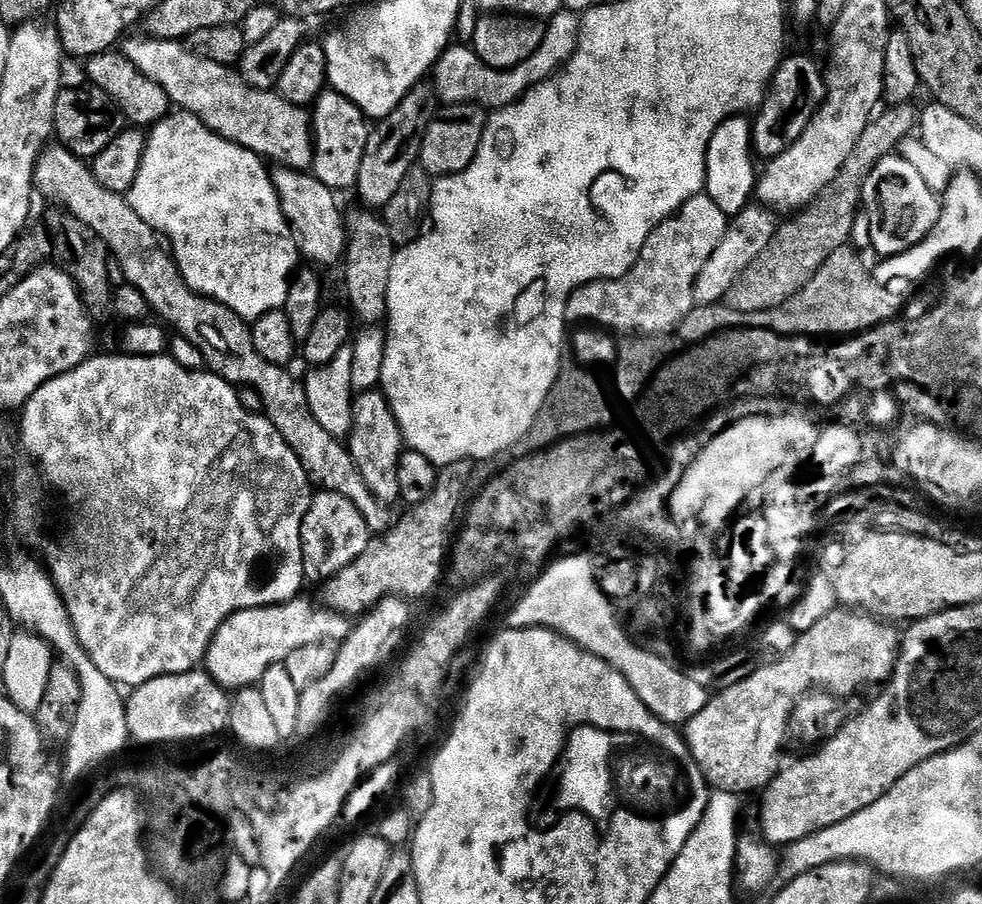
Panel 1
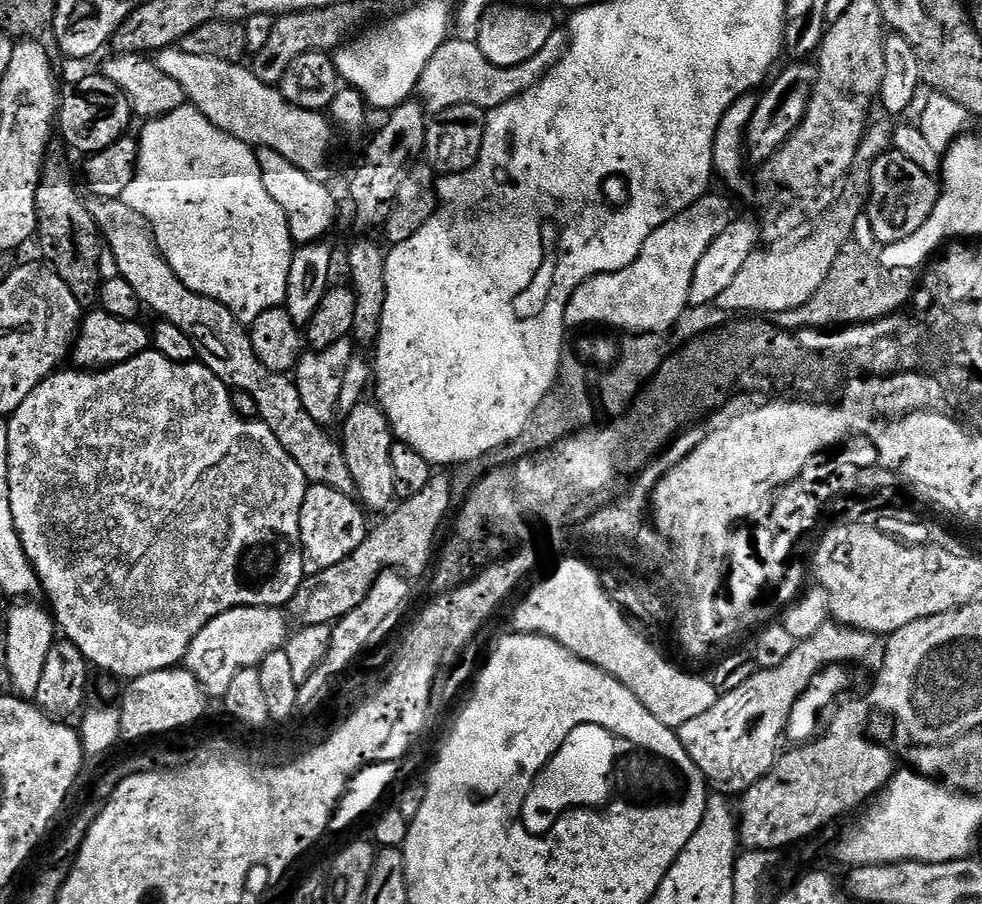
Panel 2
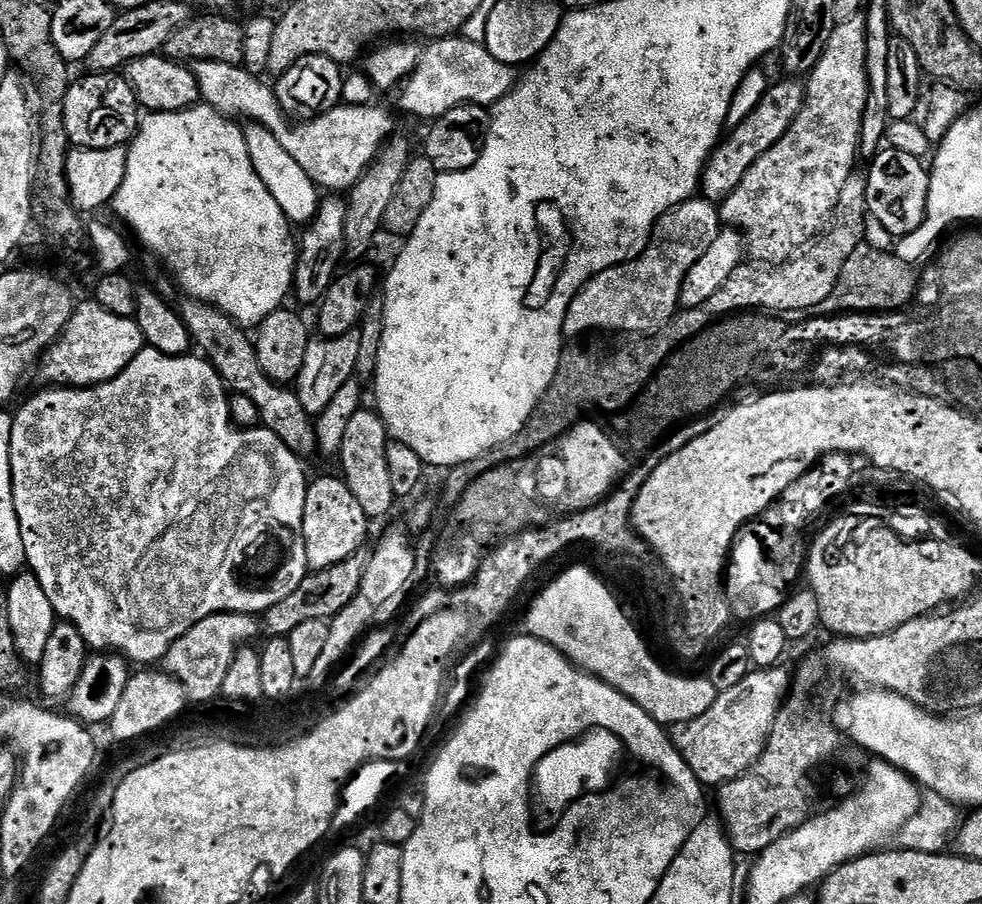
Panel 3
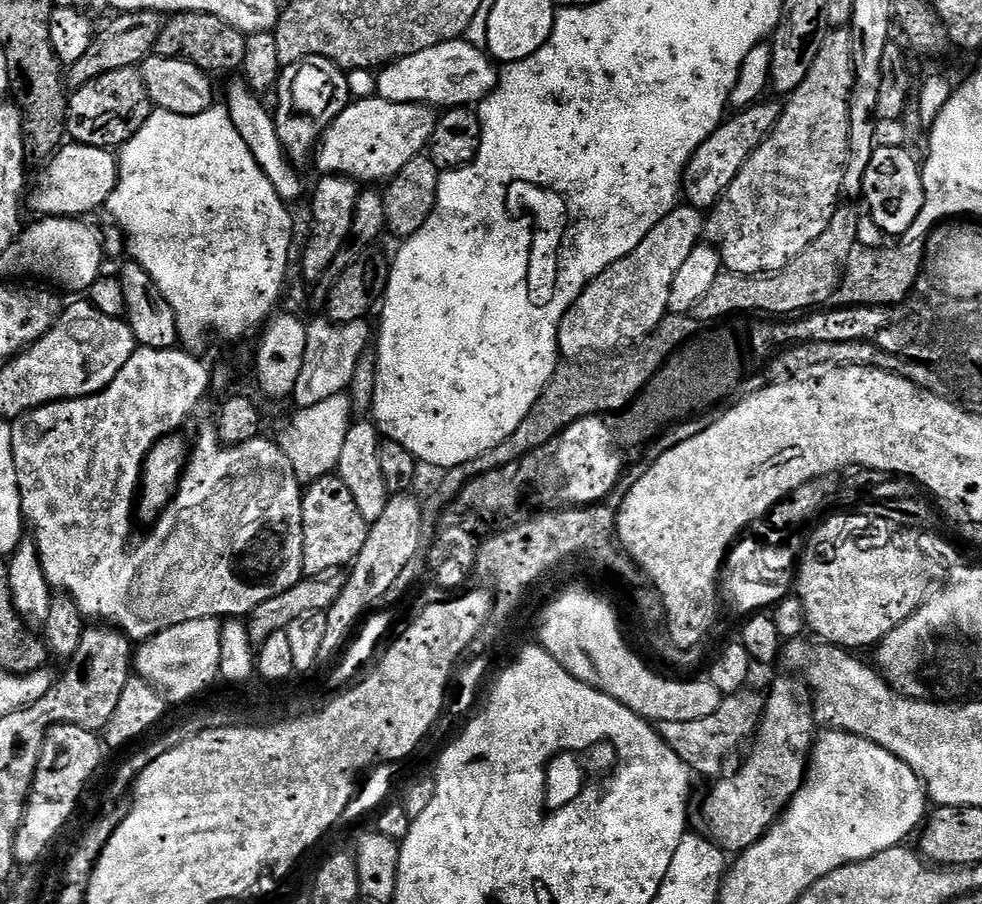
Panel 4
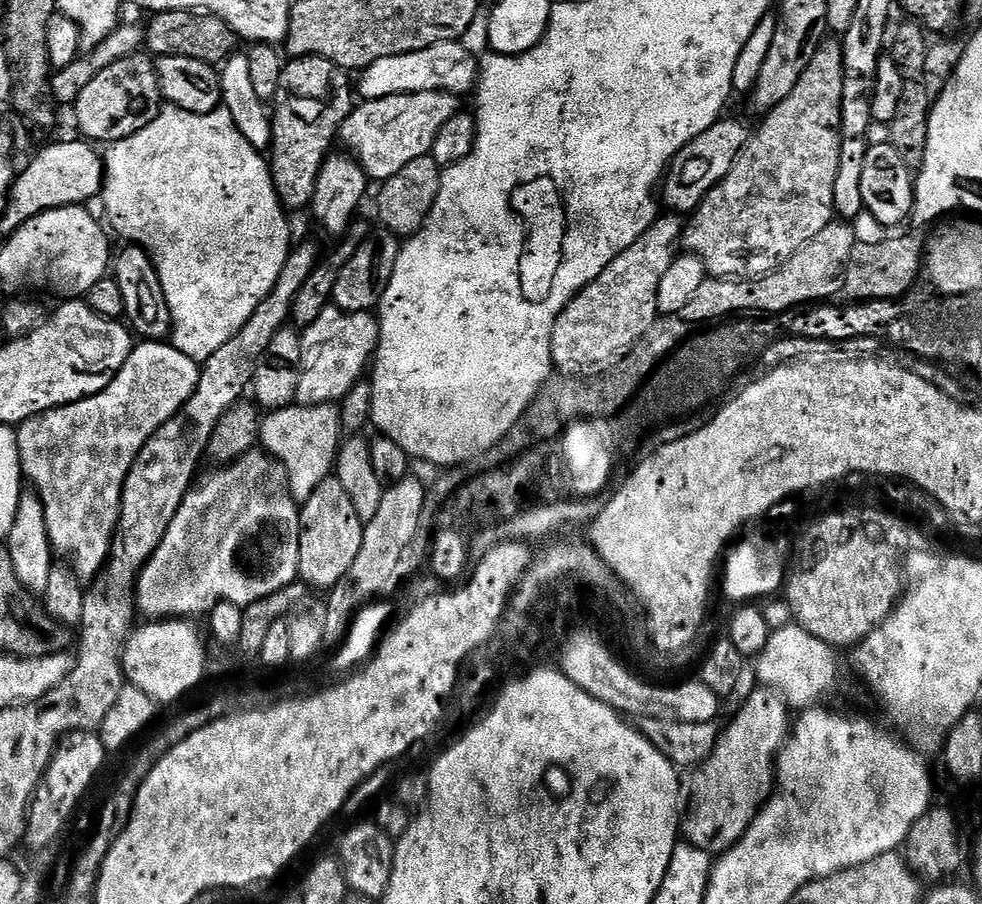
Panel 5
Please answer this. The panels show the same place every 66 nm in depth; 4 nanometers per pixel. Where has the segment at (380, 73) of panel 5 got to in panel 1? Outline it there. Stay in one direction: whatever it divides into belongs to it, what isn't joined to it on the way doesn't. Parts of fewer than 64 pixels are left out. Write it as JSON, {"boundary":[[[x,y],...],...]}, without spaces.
{"boundary":[[[567,10],[557,12],[547,25],[542,46],[538,46],[538,50],[530,54],[526,62],[513,68],[490,66],[482,62],[482,58],[478,58],[475,48],[465,46],[460,42],[453,43],[445,48],[444,53],[436,62],[434,87],[437,97],[445,105],[479,104],[485,110],[495,110],[513,104],[534,86],[538,86],[544,80],[549,80],[555,72],[560,71],[568,63],[580,41],[580,22],[581,17],[575,12]]]}

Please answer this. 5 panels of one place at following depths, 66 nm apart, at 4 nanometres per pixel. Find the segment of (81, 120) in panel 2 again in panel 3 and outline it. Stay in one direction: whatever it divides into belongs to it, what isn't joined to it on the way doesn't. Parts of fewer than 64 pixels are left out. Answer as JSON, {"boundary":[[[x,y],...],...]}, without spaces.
{"boundary":[[[97,72],[85,77],[81,84],[69,83],[64,99],[64,121],[69,145],[94,150],[127,145],[142,123],[142,109],[136,101],[134,90],[120,74]]]}

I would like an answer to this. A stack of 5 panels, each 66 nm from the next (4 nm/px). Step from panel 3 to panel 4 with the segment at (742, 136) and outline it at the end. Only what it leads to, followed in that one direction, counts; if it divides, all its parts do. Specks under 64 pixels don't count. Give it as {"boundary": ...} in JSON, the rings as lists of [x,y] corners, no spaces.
{"boundary":[[[767,100],[739,109],[733,120],[725,119],[720,127],[714,130],[714,134],[710,134],[710,138],[706,138],[702,146],[698,146],[684,171],[682,196],[691,207],[701,210],[714,207],[730,186],[730,182],[738,178],[738,170],[742,170],[746,158],[750,158],[750,154],[754,154],[754,150],[758,150],[760,143],[774,130],[780,117],[781,105]]]}

